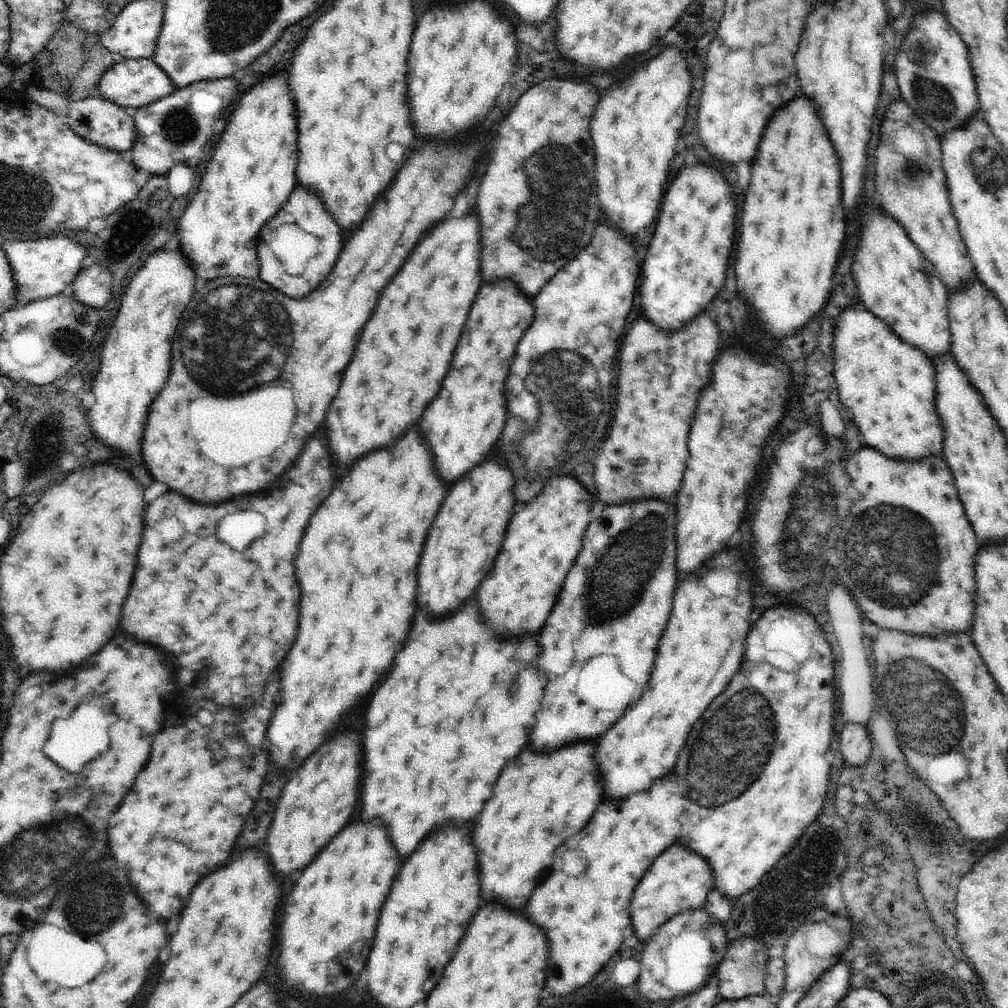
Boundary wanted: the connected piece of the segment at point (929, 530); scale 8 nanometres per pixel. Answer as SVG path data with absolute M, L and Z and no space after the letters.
M864 446L848 462L844 461L844 468L858 496L850 506L850 514L844 520L842 530L834 532L834 542L829 550L829 555L834 556L837 562L840 560L836 566L840 584L848 588L860 610L882 629L930 636L968 630L972 626L976 608L974 554L978 550L978 542L964 514L964 506L958 498L958 490L946 460L942 456L928 456L916 462L902 462L886 458L878 450Z

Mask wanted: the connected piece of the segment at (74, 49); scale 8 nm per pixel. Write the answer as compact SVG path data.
M65 16L63 27L55 34L46 48L53 52L53 61L38 78L34 78L36 85L45 86L46 90L66 95L70 98L73 80L83 67L86 55L82 43L87 34L67 21Z

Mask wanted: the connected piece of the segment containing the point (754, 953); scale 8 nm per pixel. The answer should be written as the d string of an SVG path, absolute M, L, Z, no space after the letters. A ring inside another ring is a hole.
M747 936L734 940L726 947L722 962L715 971L722 999L735 1001L752 995L764 994L767 964L771 958L762 944L762 941L753 936Z

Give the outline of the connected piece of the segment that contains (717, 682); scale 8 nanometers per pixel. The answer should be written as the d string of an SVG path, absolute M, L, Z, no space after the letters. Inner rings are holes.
M724 548L724 564L738 564L738 588L732 586L738 594L734 598L718 598L712 594L702 584L700 574L688 574L684 578L674 594L674 608L670 614L670 622L660 638L658 654L656 654L656 664L652 678L646 686L646 692L642 698L632 706L602 738L598 744L596 760L602 772L602 778L606 782L606 794L612 798L626 798L632 792L648 790L654 780L666 776L668 772L674 770L676 758L680 748L684 746L684 740L688 738L692 726L696 720L702 716L702 712L710 706L710 702L728 686L728 682L734 678L734 674L740 670L742 660L744 660L744 642L750 630L750 614L754 608L752 600L752 582L750 582L750 570L742 558L742 552L738 548L728 550L728 560L726 560L726 548Z

